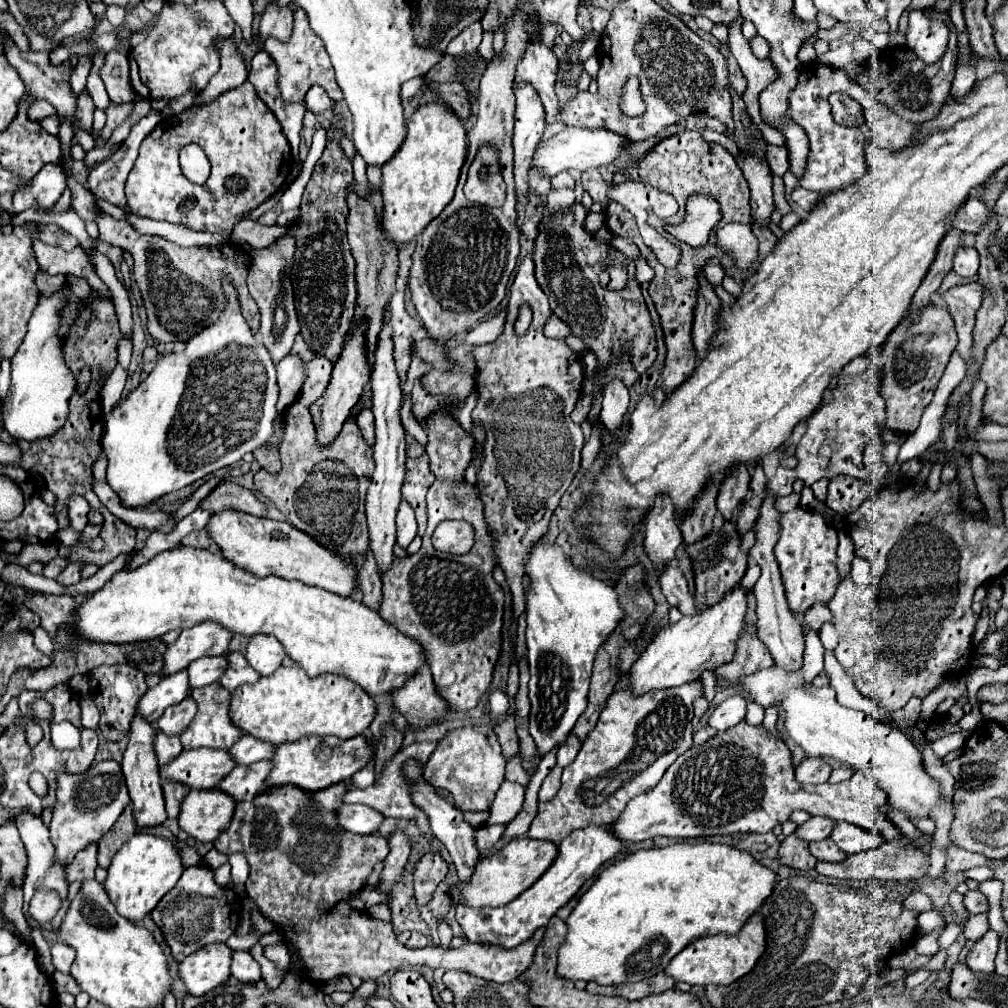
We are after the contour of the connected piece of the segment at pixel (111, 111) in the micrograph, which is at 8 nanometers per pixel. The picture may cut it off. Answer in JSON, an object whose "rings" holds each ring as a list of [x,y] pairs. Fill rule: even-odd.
{"rings":[[[131,100],[131,102],[123,102],[123,104],[109,102],[109,106],[107,106],[107,110],[105,110],[105,114],[107,114],[107,124],[105,124],[101,136],[103,136],[103,138],[109,138],[111,132],[113,132],[121,122],[125,122],[125,120],[131,116],[133,106],[135,106],[133,100]]]}

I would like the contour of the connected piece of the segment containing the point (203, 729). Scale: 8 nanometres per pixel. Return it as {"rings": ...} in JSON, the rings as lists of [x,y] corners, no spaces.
{"rings":[[[215,682],[215,684],[211,684],[211,686],[203,686],[203,688],[191,690],[191,698],[197,702],[199,712],[197,712],[195,720],[191,722],[191,726],[181,734],[183,748],[185,748],[185,750],[191,750],[191,748],[207,746],[207,748],[229,750],[229,748],[243,736],[243,730],[231,722],[231,714],[229,714],[231,692],[229,692],[227,688],[223,688],[219,682]]]}

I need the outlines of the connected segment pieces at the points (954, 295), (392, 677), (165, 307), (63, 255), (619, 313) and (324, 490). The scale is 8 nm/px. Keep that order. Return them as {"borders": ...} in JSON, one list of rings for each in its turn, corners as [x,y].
{"borders":[[[[969,282],[963,286],[953,286],[947,292],[939,294],[953,320],[957,326],[957,334],[959,334],[959,344],[957,344],[957,352],[959,356],[965,360],[967,370],[973,368],[973,360],[971,360],[971,346],[973,346],[973,324],[975,324],[975,312],[981,306],[981,296],[983,296],[983,286],[979,282]]],[[[173,548],[147,564],[113,574],[103,588],[75,608],[75,622],[59,626],[55,638],[65,652],[77,652],[77,640],[131,644],[161,638],[175,628],[215,620],[235,634],[275,634],[309,676],[337,674],[359,684],[369,696],[387,696],[427,664],[425,648],[383,620],[363,602],[279,576],[257,578],[205,548]]],[[[109,214],[99,218],[99,238],[129,250],[135,260],[135,282],[141,290],[145,312],[149,318],[147,330],[159,342],[187,342],[207,326],[219,320],[227,298],[221,282],[231,280],[237,290],[243,318],[251,326],[251,332],[259,330],[259,308],[247,290],[247,276],[251,270],[251,256],[241,244],[225,242],[221,246],[191,246],[183,248],[163,236],[139,234],[127,220],[115,220]]],[[[33,237],[33,248],[35,248],[35,256],[37,256],[37,264],[45,266],[43,270],[47,274],[75,274],[85,278],[95,290],[99,290],[101,296],[111,298],[111,294],[107,292],[105,284],[101,284],[99,276],[95,276],[95,270],[91,268],[87,254],[83,252],[81,246],[73,248],[71,252],[65,252],[59,246],[49,246],[43,244],[38,237]]],[[[575,204],[575,208],[571,208],[571,216],[543,216],[533,252],[537,272],[535,276],[549,298],[553,314],[567,322],[571,334],[583,338],[585,348],[595,354],[595,376],[601,376],[607,366],[619,356],[627,356],[635,372],[645,374],[657,356],[657,348],[651,316],[633,276],[635,264],[625,256],[615,258],[627,268],[627,284],[621,290],[603,288],[599,282],[599,274],[603,270],[603,264],[609,262],[609,248],[605,240],[597,240],[583,230],[585,216],[587,210],[581,204]]],[[[315,356],[307,364],[307,380],[297,396],[297,400],[283,414],[283,440],[277,444],[281,456],[281,470],[271,474],[259,470],[253,478],[255,488],[271,500],[291,524],[307,534],[313,534],[323,546],[333,548],[341,556],[365,556],[369,546],[367,518],[365,518],[365,492],[371,484],[373,464],[373,444],[363,438],[357,418],[349,416],[343,430],[327,446],[317,442],[317,432],[311,416],[311,404],[325,392],[331,378],[331,360],[325,356]]]]}

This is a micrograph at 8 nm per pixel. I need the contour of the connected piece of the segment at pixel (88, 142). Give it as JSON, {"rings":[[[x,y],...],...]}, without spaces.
{"rings":[[[73,128],[73,132],[75,132],[75,136],[73,136],[73,140],[77,140],[83,148],[85,148],[85,152],[89,152],[93,146],[95,146],[95,140],[93,140],[93,136],[89,134],[89,132],[83,132],[83,130],[77,130],[77,128]]]}

